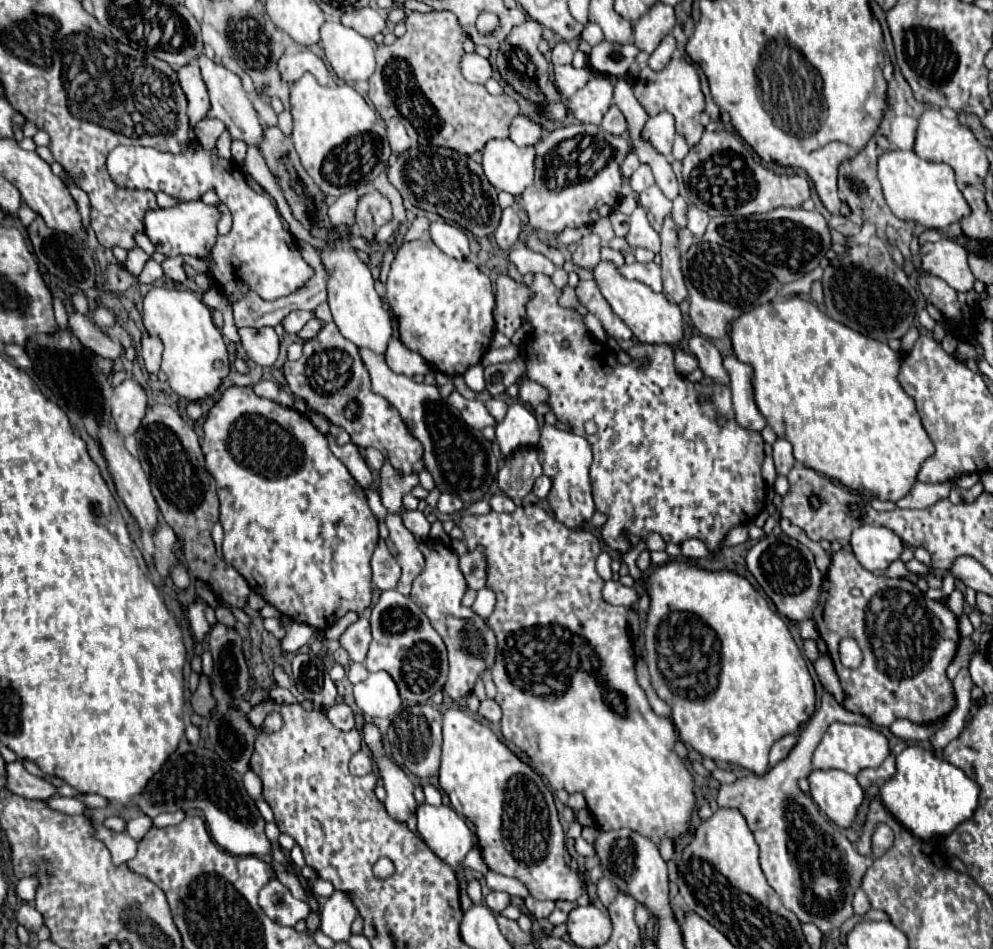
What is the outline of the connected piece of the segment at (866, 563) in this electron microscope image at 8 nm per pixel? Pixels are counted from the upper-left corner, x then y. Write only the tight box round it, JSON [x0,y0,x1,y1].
[851,526,903,574]

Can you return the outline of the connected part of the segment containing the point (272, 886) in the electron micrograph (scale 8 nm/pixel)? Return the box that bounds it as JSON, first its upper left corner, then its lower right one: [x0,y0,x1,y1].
[259,878,311,926]

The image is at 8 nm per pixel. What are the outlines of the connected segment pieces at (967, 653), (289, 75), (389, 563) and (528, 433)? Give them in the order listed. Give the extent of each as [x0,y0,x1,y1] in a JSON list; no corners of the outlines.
[[947,638,973,680],[277,50,329,84],[371,540,401,590],[495,402,539,456]]

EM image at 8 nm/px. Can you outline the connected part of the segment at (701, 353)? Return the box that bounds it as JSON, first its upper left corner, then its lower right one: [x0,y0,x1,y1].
[689,336,729,384]

